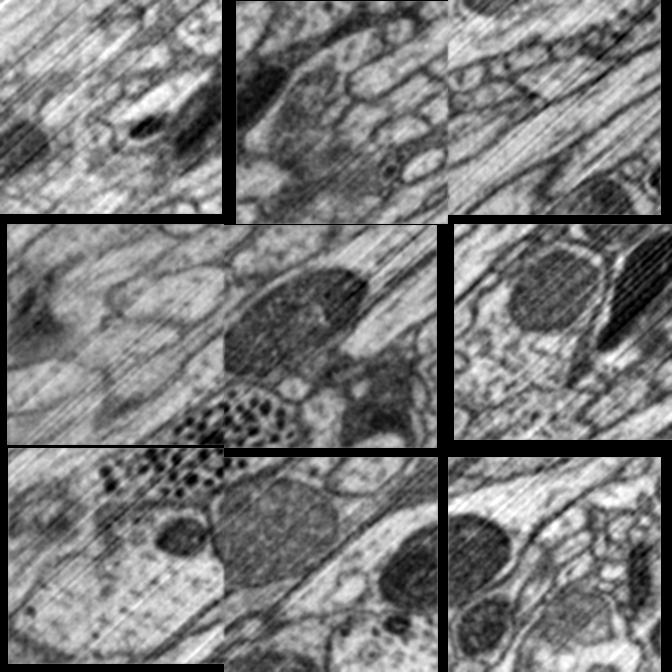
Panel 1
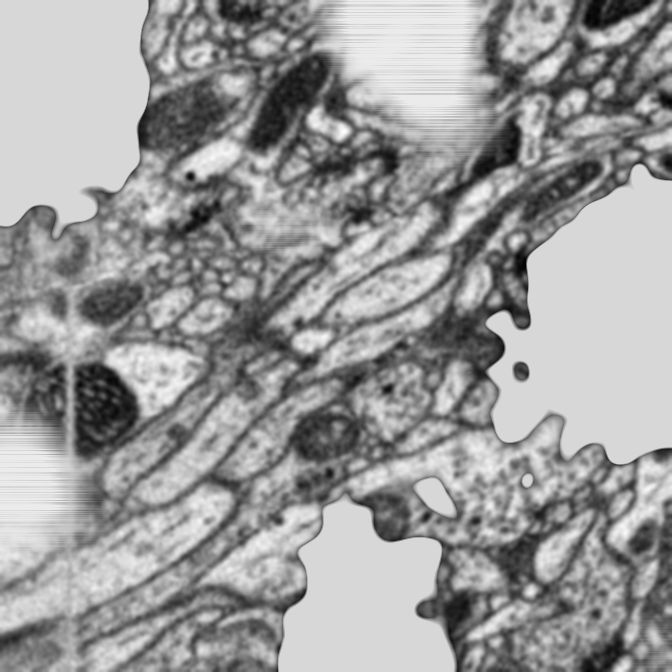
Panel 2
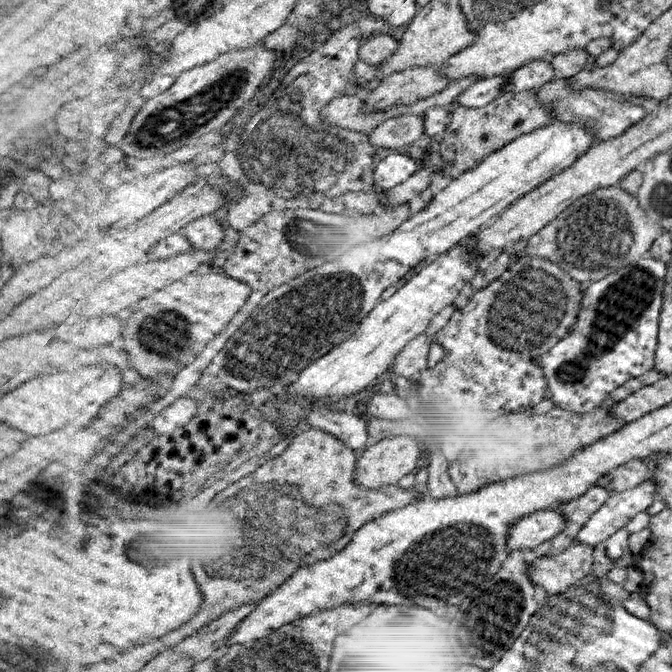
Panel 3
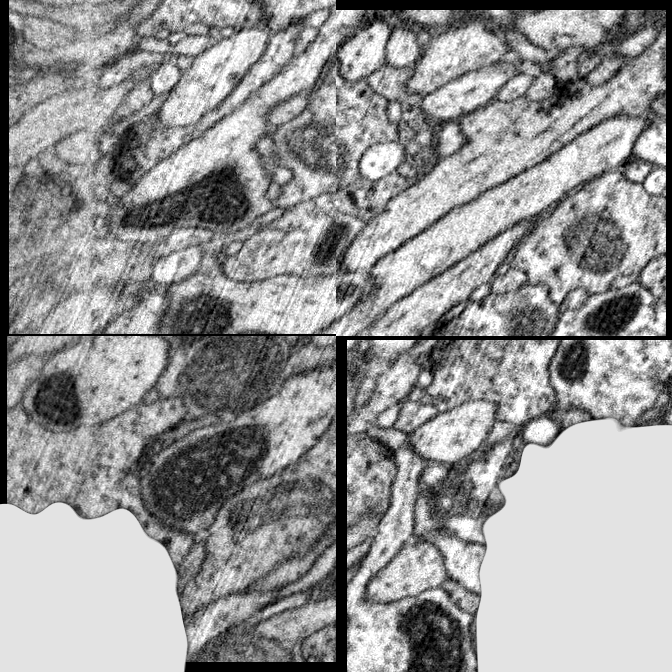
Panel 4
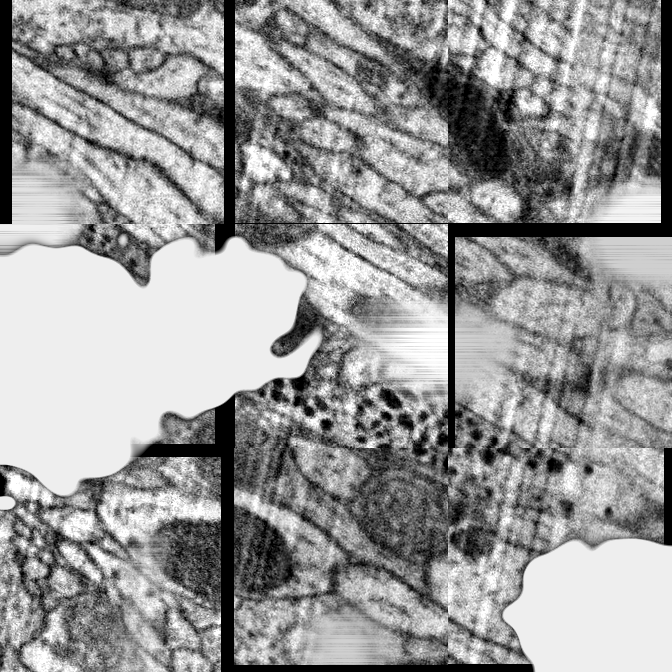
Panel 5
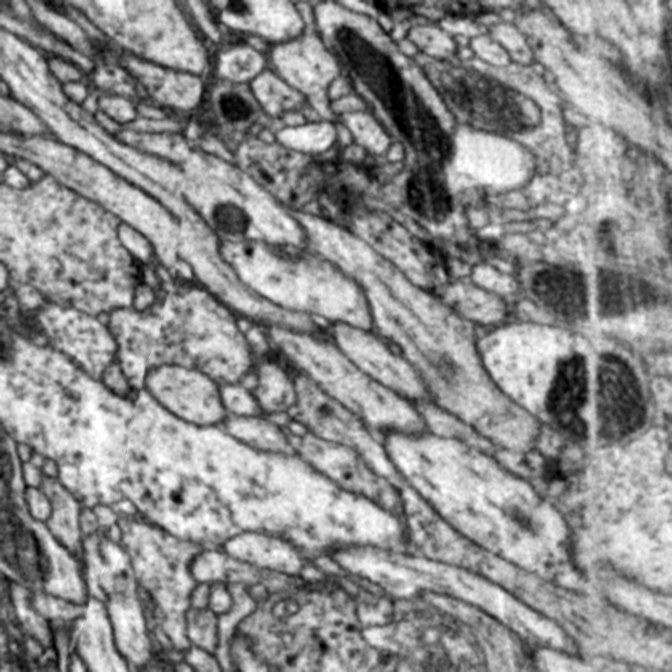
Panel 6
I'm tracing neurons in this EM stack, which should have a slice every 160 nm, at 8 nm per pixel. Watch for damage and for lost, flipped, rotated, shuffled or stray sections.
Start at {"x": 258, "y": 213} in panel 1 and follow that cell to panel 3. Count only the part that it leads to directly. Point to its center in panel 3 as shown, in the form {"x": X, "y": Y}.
{"x": 204, "y": 235}

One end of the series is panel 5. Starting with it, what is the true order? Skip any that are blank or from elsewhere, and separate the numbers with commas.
5, 1, 3, 4, 6, 2

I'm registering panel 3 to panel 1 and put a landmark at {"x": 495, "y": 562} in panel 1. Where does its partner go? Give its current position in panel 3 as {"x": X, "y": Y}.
{"x": 496, "y": 563}

